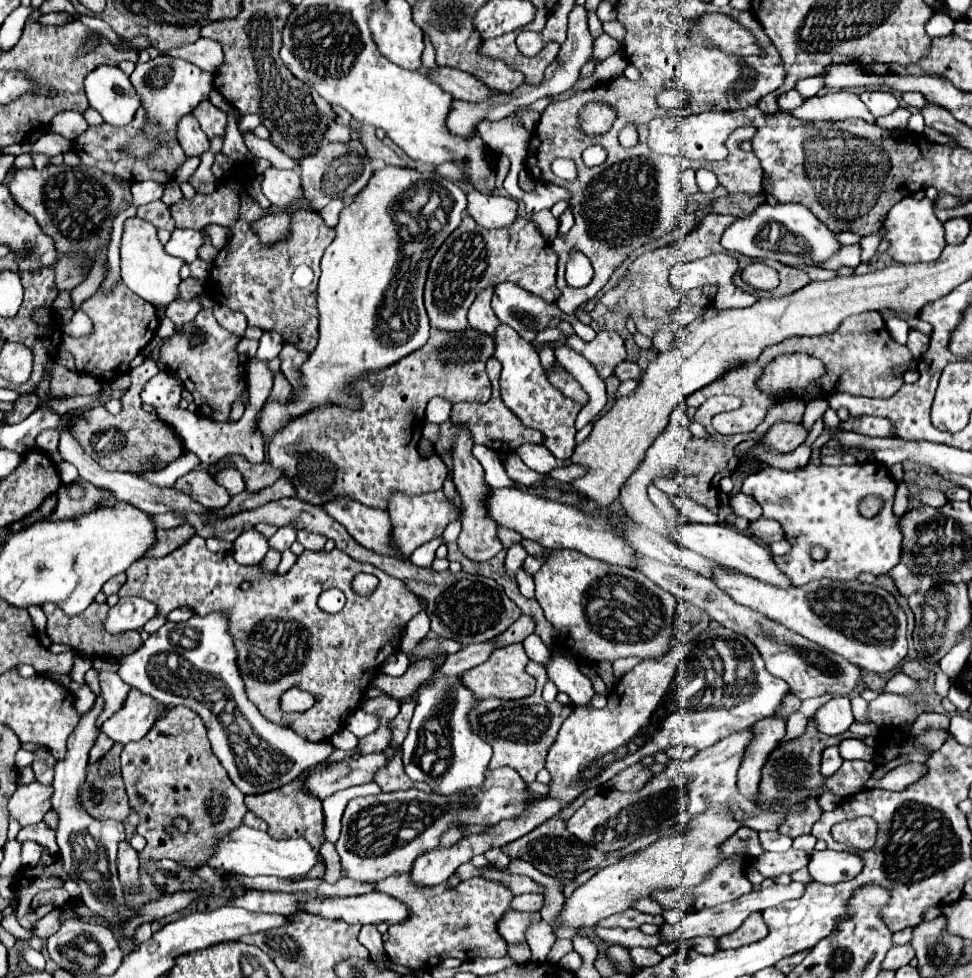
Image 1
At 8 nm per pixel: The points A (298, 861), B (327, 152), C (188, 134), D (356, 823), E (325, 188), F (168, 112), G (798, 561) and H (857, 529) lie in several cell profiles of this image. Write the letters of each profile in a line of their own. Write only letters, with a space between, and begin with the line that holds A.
A
B E
C
D
F
G H

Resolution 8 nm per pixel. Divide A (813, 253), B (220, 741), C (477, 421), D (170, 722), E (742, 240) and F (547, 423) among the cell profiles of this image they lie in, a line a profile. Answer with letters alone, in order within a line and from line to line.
A E
B
C
D
F

